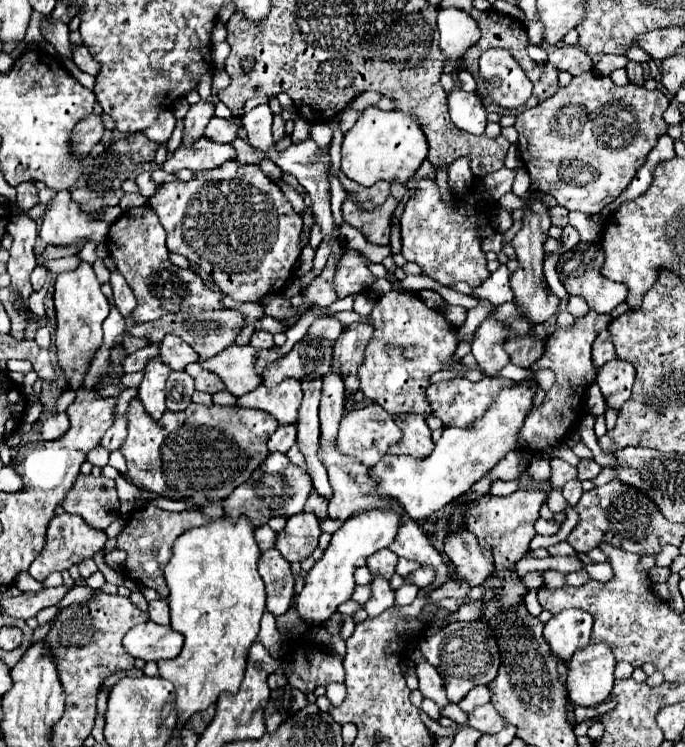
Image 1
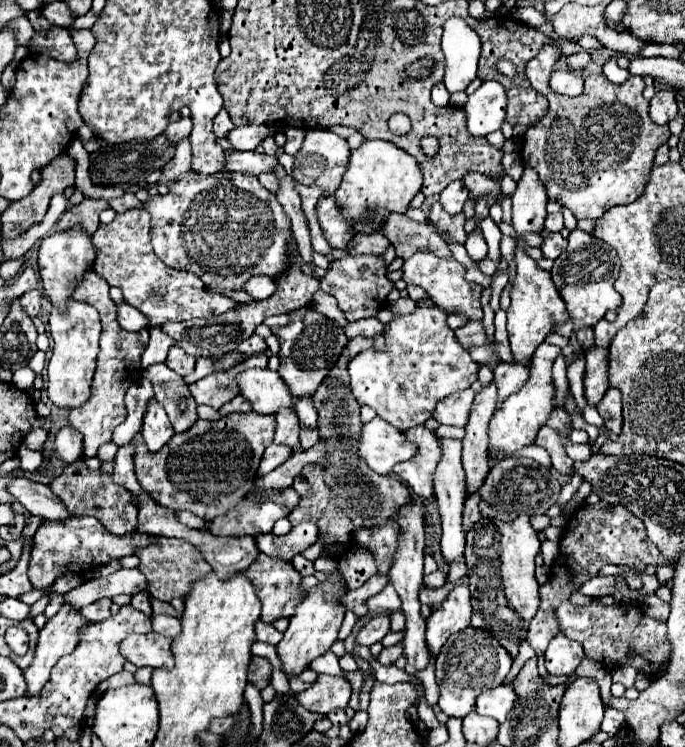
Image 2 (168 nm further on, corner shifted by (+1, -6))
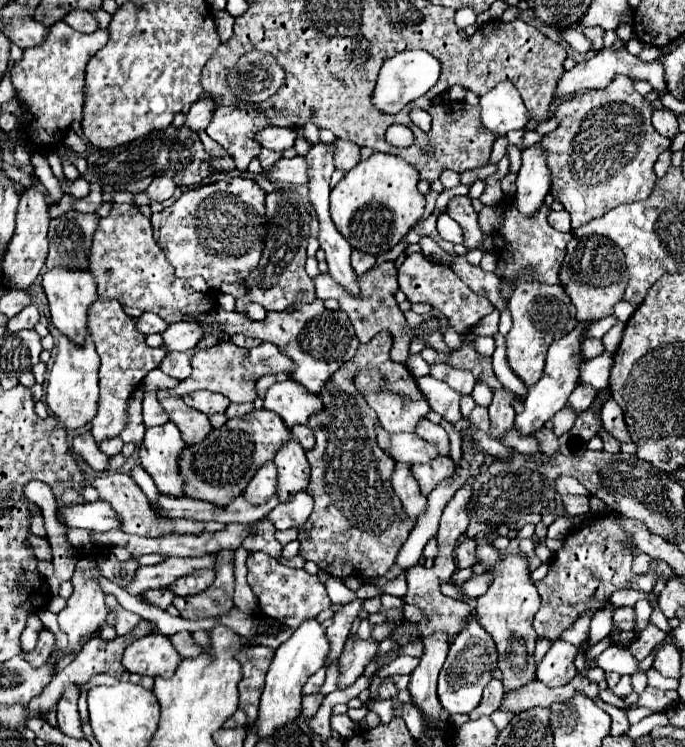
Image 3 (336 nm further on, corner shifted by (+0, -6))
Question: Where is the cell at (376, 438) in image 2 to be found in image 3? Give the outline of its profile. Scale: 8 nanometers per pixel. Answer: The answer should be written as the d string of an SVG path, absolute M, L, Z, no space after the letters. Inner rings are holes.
M392 433L388 455L398 463L428 463L438 455L438 451L416 433Z

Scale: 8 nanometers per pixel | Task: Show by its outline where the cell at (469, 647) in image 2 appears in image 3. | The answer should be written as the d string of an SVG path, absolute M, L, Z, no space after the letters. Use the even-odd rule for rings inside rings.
M476 617L450 643L450 653L438 677L438 699L448 713L470 713L482 699L484 687L492 681L492 671L498 667L498 653L492 637L478 625Z

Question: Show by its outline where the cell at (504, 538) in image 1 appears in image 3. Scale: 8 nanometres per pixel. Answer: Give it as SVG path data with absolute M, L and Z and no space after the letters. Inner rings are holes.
M488 535L480 537L476 545L476 557L478 563L484 567L486 573L492 573L494 579L488 587L488 591L476 599L476 617L478 623L490 633L490 637L496 643L498 649L498 669L504 673L504 691L510 691L514 687L526 685L534 681L534 645L536 645L536 635L532 627L532 619L540 607L540 595L538 589L530 577L530 567L528 559L522 551L518 553L502 553L492 545Z

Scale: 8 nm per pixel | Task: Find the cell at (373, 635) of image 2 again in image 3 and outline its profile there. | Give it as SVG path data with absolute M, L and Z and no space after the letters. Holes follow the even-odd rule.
M348 639L344 645L344 651L340 655L340 683L338 687L352 685L364 671L370 659L374 659L378 653L378 641L370 639Z

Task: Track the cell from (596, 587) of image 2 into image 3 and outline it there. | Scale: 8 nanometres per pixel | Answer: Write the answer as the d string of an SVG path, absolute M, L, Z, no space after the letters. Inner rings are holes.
M620 589L618 593L612 593L610 601L612 601L612 605L634 605L636 601L640 601L644 597L646 597L646 593L642 593L642 591L636 591L636 589Z

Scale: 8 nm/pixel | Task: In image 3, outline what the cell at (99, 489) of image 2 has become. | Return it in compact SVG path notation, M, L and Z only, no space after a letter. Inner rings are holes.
M104 471L102 475L92 479L94 489L98 491L100 499L110 503L110 507L114 509L120 529L124 533L134 533L134 535L144 535L144 537L158 537L158 535L166 535L166 533L182 533L182 535L190 535L190 533L202 533L202 523L198 521L190 521L190 519L162 519L156 515L156 511L150 507L146 495L142 495L142 491L138 491L138 485L124 473L118 471Z

